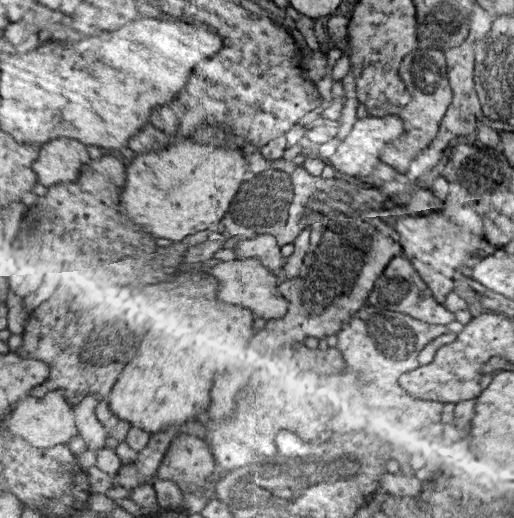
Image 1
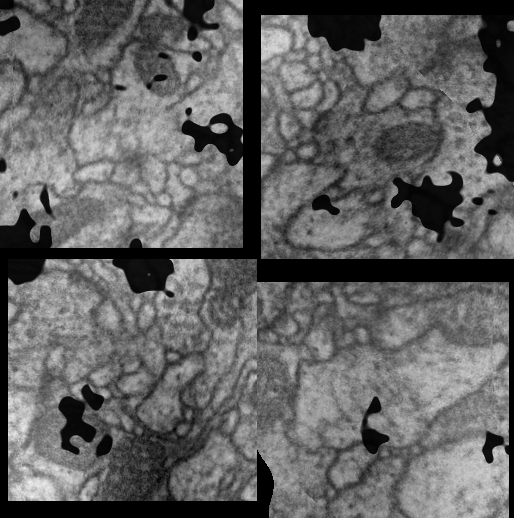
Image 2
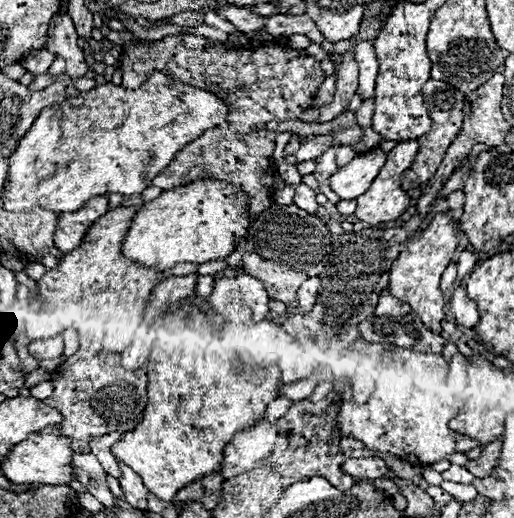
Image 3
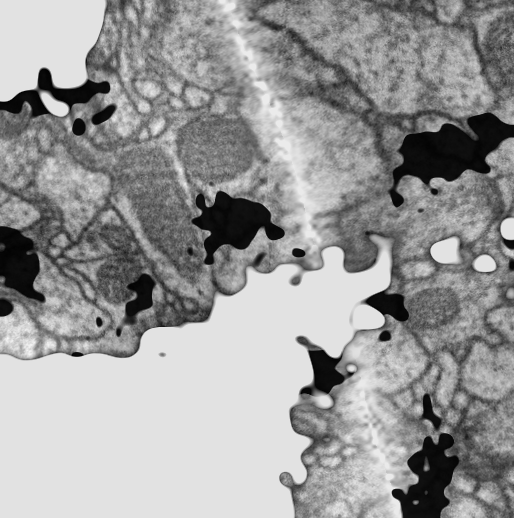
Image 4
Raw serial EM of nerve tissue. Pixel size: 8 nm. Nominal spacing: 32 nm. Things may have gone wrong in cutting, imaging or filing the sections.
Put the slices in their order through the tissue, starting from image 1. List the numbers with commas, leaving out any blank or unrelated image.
1, 4, 2, 3

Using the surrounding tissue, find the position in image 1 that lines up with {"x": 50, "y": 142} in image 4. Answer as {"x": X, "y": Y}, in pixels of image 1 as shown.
{"x": 432, "y": 193}

